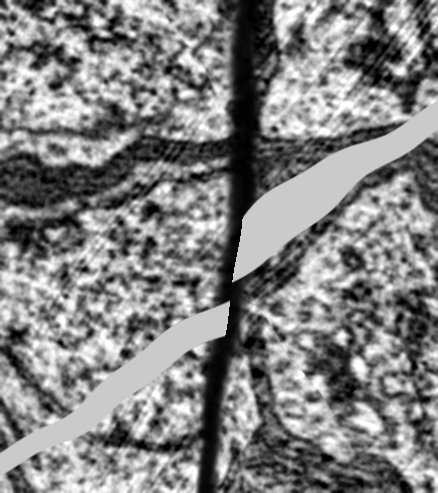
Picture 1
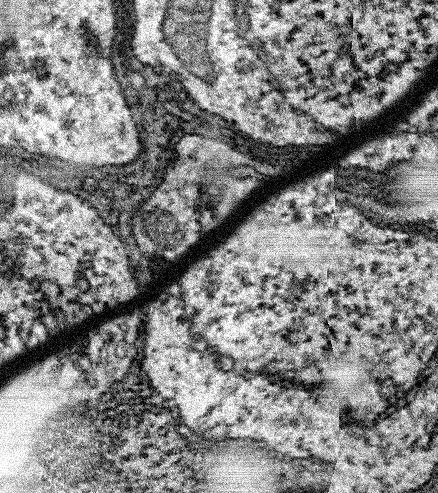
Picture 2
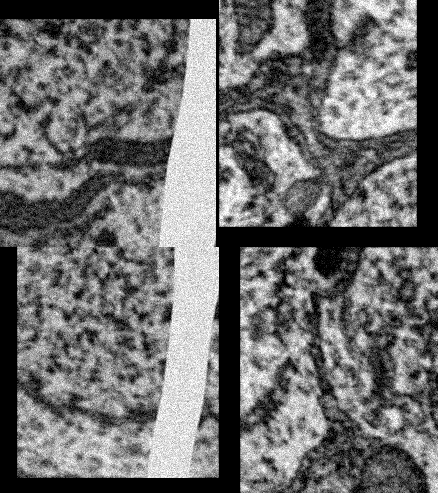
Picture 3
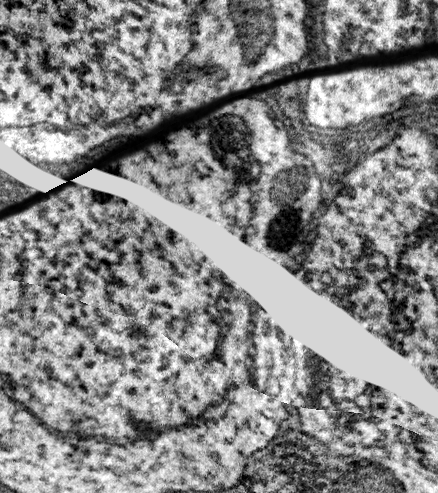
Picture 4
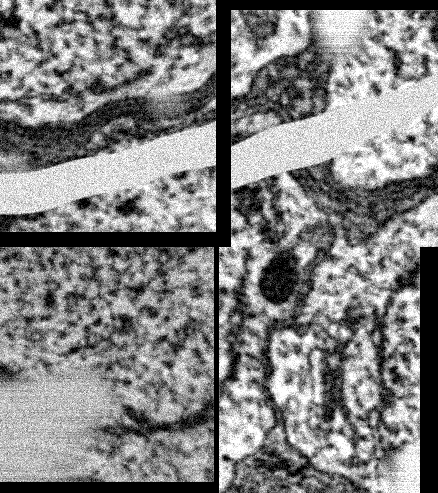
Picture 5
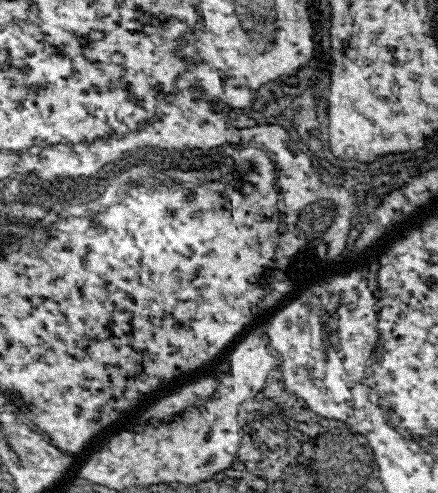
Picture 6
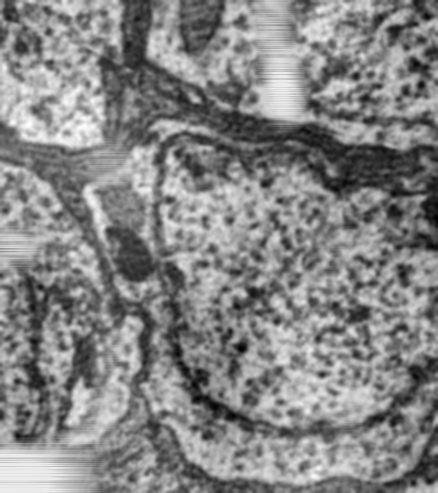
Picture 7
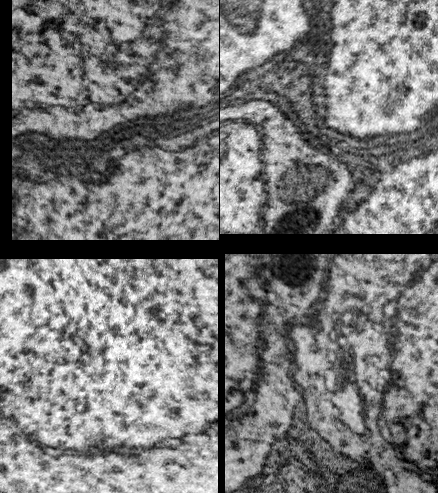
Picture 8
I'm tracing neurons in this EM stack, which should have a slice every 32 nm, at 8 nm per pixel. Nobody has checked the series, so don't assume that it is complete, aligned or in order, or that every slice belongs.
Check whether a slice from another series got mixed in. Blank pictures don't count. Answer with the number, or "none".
none

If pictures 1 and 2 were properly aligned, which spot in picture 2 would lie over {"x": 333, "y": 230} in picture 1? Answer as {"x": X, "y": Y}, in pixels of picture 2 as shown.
{"x": 104, "y": 229}

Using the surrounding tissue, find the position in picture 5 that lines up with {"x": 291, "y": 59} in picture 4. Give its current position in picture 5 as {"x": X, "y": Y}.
{"x": 297, "y": 51}

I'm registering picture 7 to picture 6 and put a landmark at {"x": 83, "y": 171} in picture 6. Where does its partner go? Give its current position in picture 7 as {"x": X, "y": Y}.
{"x": 352, "y": 144}

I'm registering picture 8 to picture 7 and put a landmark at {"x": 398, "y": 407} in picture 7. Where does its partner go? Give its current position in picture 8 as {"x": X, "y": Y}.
{"x": 13, "y": 428}

